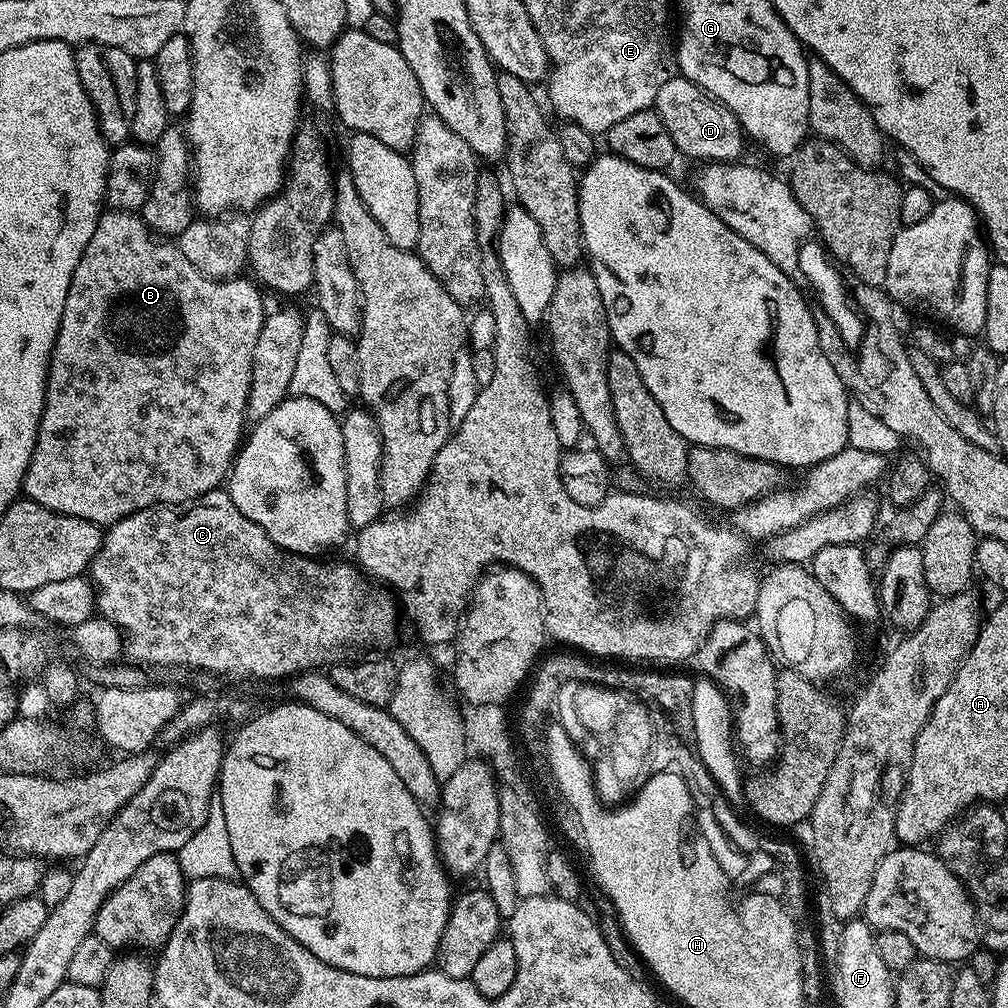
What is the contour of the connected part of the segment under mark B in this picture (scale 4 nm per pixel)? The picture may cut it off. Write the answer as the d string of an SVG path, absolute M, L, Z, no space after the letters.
M101 211L94 238L90 238L86 250L80 255L74 278L70 278L62 322L54 342L52 360L48 364L44 409L36 428L36 445L24 475L23 495L38 502L38 506L46 510L82 518L101 526L111 526L143 508L184 506L197 500L202 494L217 491L232 471L232 462L246 432L252 355L266 315L265 293L251 279L244 279L215 280L202 274L196 266L191 265L190 258L182 254L179 243L153 234L143 215L136 212Z

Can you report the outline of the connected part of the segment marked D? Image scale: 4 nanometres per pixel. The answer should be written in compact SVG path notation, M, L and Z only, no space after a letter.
M679 74L672 76L662 90L658 90L654 110L662 118L666 130L670 130L670 138L674 138L674 146L681 157L689 156L692 160L699 162L736 162L741 159L746 145L744 129L736 120L736 115L727 108L726 105L720 104L710 92L704 92L694 82L687 80L685 76Z

